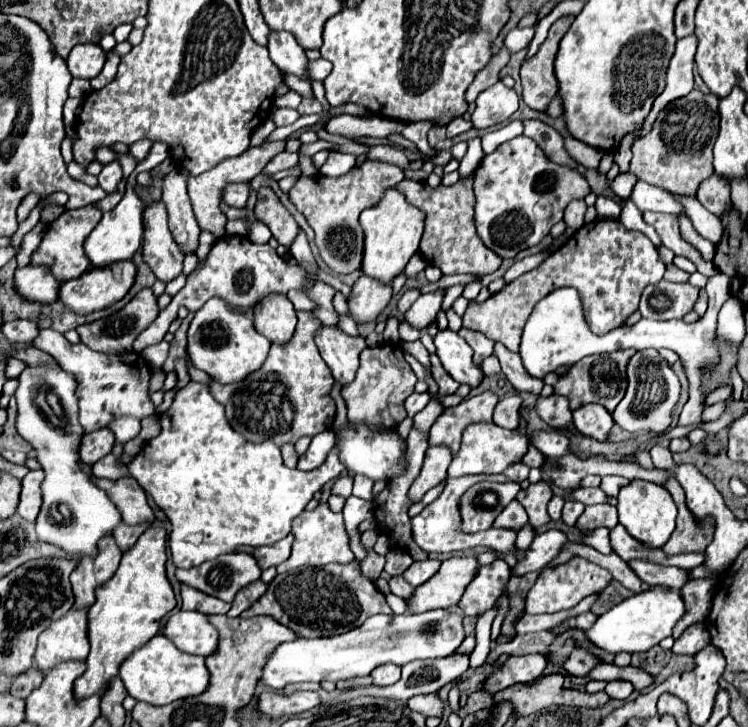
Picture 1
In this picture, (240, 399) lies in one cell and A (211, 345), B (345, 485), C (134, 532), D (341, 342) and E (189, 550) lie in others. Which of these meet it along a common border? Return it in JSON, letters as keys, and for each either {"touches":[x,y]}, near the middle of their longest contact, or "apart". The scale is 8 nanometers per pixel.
{"A":{"touches":[246,375]},"B":"apart","C":"apart","D":{"touches":[321,356]},"E":{"touches":[232,427]}}

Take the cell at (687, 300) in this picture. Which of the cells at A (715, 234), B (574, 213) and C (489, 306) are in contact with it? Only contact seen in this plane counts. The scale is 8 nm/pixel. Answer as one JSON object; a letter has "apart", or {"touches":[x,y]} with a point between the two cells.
{"A":"apart","B":"apart","C":{"touches":[645,287]}}

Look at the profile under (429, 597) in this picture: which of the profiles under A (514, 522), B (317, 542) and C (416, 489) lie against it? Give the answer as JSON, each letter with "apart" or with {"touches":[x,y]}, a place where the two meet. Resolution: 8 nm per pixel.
{"A":"apart","B":"apart","C":"apart"}

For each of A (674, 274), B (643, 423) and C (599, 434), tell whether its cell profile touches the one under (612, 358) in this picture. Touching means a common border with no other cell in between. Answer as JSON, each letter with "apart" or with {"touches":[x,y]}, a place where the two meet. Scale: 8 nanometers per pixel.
{"A":"apart","B":{"touches":[626,381]},"C":{"touches":[593,403]}}

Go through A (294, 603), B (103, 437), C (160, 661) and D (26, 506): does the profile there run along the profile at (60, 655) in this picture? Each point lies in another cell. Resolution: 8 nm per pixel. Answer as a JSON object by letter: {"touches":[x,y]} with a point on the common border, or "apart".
{"A":"apart","B":"apart","C":"apart","D":"apart"}

